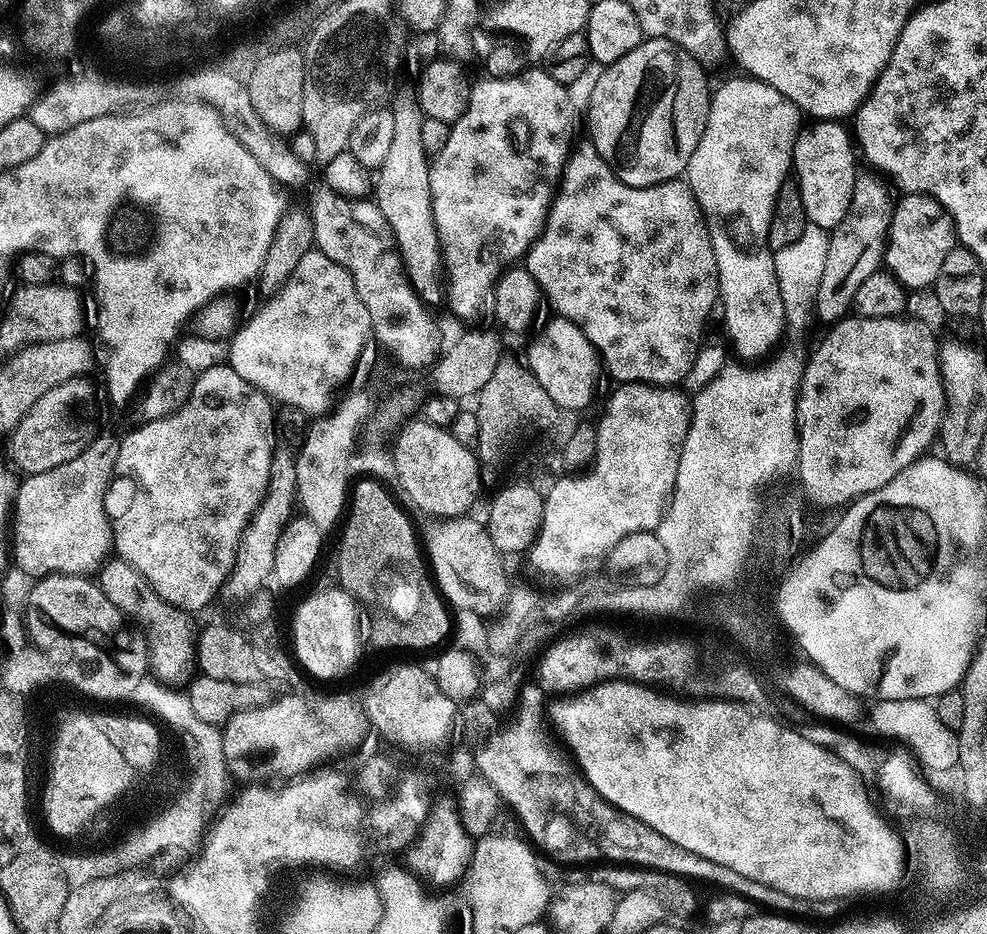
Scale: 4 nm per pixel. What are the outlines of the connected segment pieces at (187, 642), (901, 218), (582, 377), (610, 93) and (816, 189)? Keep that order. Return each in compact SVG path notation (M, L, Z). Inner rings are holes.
M105 560L98 569L98 583L110 602L114 602L114 606L118 606L125 617L132 619L133 616L144 627L142 632L150 649L150 668L155 678L167 685L183 685L193 675L196 664L198 632L195 627L192 629L193 617L162 599L154 586L150 586L148 579L125 560Z
M904 194L895 201L892 210L882 264L905 290L931 289L946 266L946 256L957 244L956 227L952 224L950 214L938 201L929 196Z
M565 316L552 318L552 321L529 342L526 365L534 378L541 384L543 390L546 390L554 398L554 402L557 403L559 408L567 411L569 408L572 412L586 407L591 402L592 395L596 392L596 379L602 376L602 361L596 347L588 341L586 334L582 334L582 330L578 330L578 326L574 326L574 322L570 322Z
M645 38L618 62L607 65L592 88L592 106L588 120L592 123L590 139L614 174L626 186L649 188L667 180L683 177L688 163L706 130L712 106L713 89L708 88L708 76L697 57L669 40Z
M816 120L809 128L808 125L801 127L792 155L792 172L802 194L802 206L806 210L808 223L829 230L837 228L842 218L846 218L858 175L858 152L854 147L854 136L842 125L840 120Z

